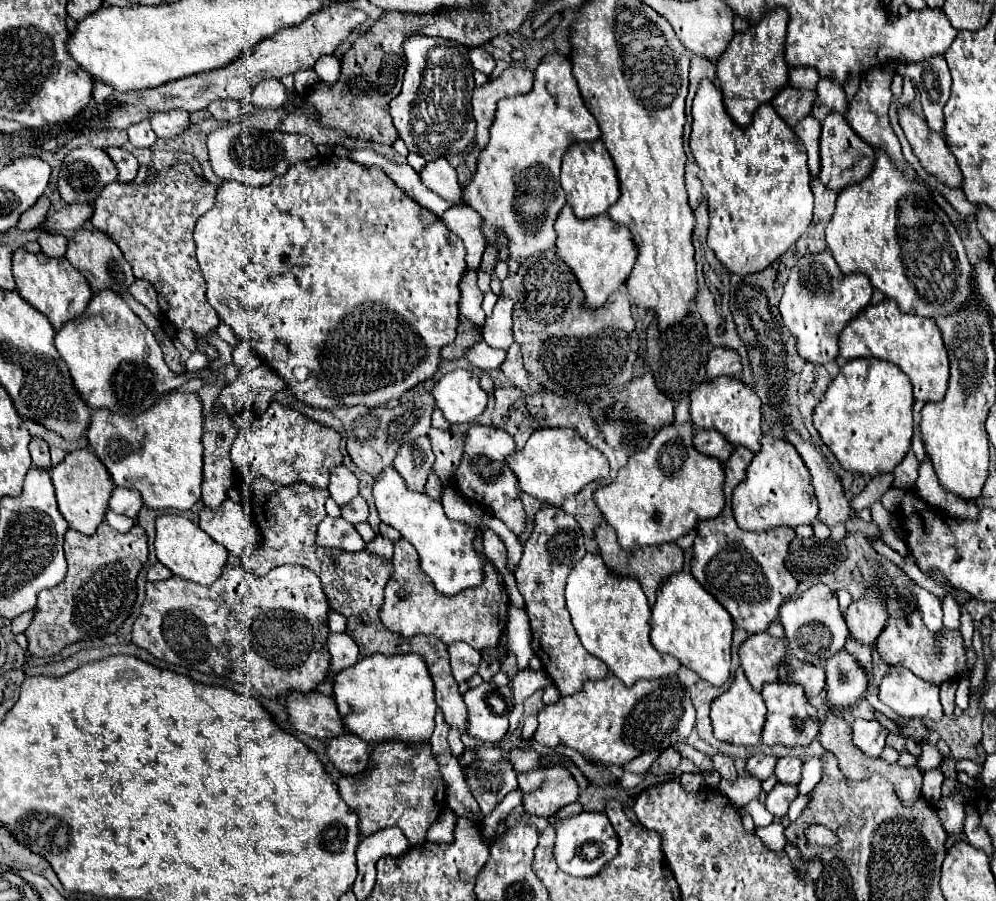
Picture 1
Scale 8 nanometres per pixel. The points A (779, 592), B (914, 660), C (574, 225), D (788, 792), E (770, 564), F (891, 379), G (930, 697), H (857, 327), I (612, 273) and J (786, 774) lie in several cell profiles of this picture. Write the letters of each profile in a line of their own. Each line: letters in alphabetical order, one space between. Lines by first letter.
A E
B
C I
D
F
G
H
J

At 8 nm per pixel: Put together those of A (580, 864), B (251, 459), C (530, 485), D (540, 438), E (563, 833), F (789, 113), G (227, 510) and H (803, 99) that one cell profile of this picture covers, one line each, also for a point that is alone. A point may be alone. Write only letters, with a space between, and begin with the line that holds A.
A E
B
C D
F H
G

